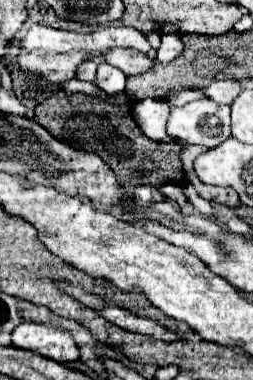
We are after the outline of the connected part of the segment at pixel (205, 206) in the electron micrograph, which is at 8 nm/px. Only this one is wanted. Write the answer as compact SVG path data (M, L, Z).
M185 184L183 192L185 192L185 196L189 198L189 202L195 206L195 210L197 210L201 216L207 216L207 218L213 216L213 206L211 206L211 202L209 202L209 200L203 200L201 196L197 196L197 192L193 190L191 184Z

